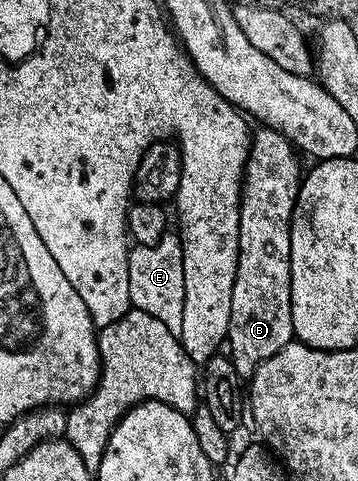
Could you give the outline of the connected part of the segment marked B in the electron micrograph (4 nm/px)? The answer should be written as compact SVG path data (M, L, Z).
M261 127L252 132L249 156L245 162L245 177L241 180L239 257L235 285L231 289L231 321L227 336L227 354L243 377L252 376L254 369L263 365L267 357L279 353L279 349L295 339L291 321L291 225L303 178L301 163L297 158L297 148L279 132L272 131L270 127Z

